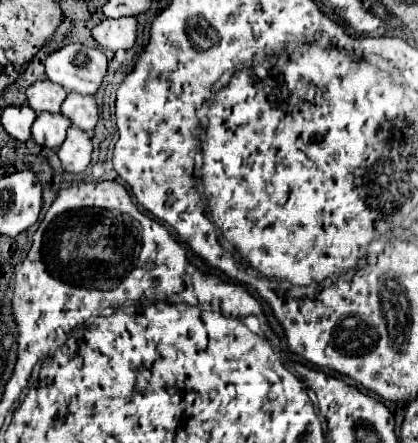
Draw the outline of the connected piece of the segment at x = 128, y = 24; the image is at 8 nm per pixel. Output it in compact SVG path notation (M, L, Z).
M133 16L109 20L105 18L101 24L93 28L93 38L101 48L107 50L129 50L137 38L137 20Z

